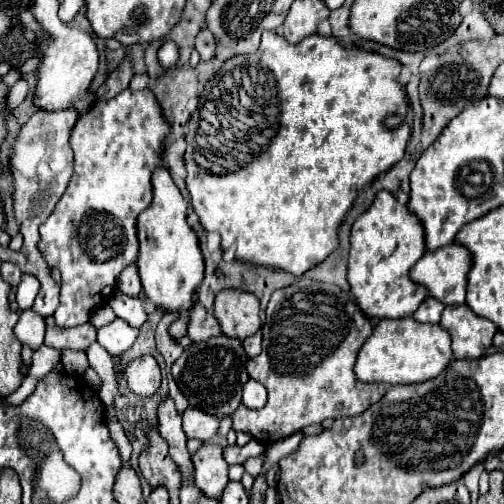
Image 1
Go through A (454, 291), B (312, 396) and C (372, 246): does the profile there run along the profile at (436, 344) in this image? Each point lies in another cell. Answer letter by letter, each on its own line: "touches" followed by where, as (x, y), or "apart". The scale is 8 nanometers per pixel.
A: apart
B: touches (356, 360)
C: touches (396, 318)

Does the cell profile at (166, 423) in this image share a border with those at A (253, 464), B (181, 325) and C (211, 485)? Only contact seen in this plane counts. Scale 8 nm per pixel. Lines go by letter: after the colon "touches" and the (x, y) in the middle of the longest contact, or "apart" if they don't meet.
A: apart
B: apart
C: touches (193, 468)

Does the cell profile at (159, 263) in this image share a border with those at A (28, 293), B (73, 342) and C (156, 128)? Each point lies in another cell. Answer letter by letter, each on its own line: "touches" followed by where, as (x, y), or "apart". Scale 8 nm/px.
A: apart
B: apart
C: touches (144, 210)

